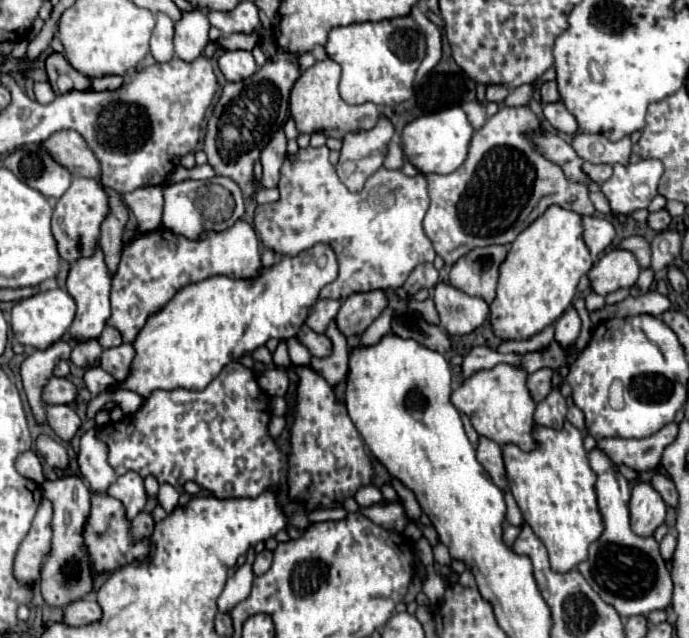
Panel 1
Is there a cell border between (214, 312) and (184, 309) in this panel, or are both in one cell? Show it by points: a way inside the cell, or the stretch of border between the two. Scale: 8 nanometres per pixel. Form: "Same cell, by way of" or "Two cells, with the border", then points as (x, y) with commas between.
Same cell, by way of (198, 302)

